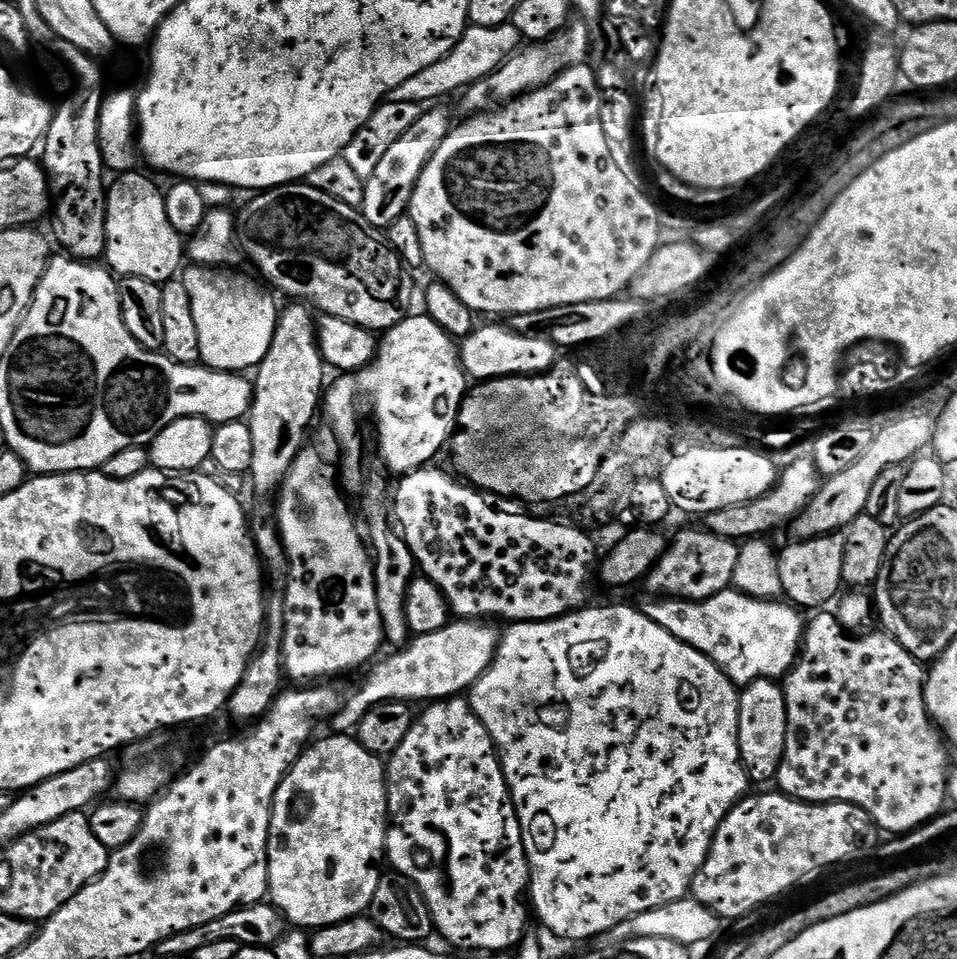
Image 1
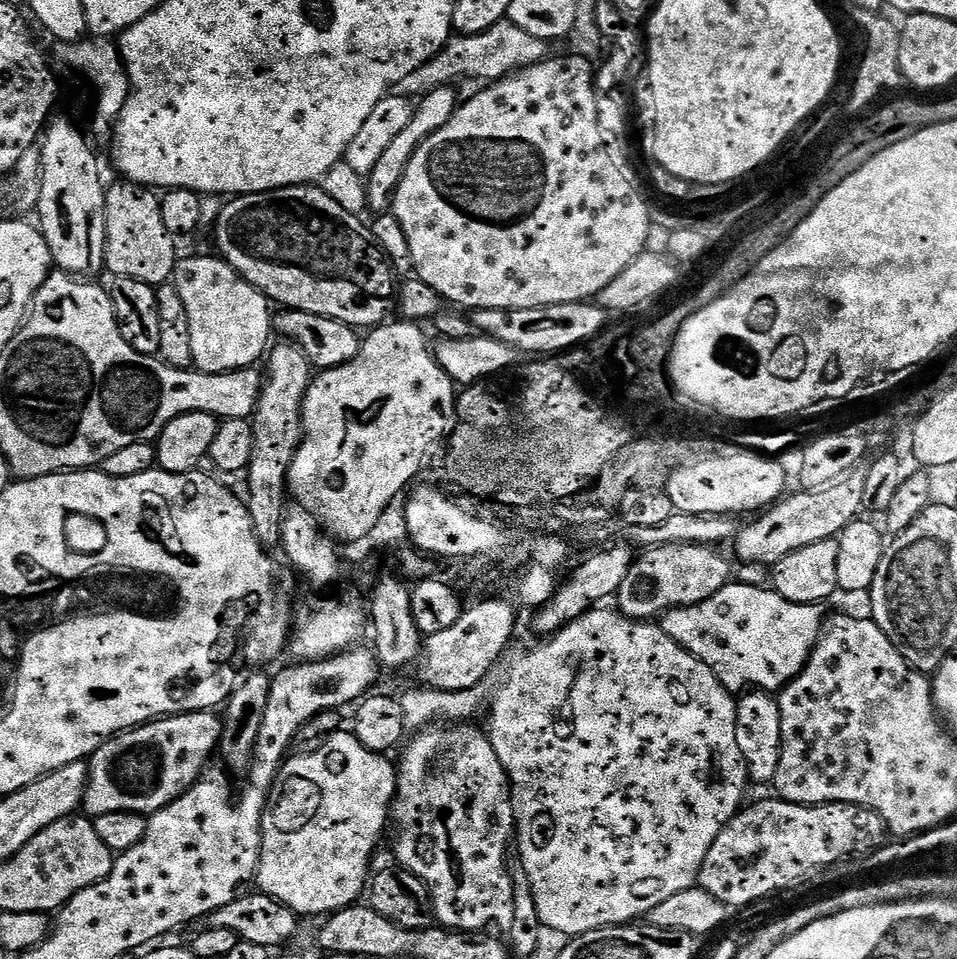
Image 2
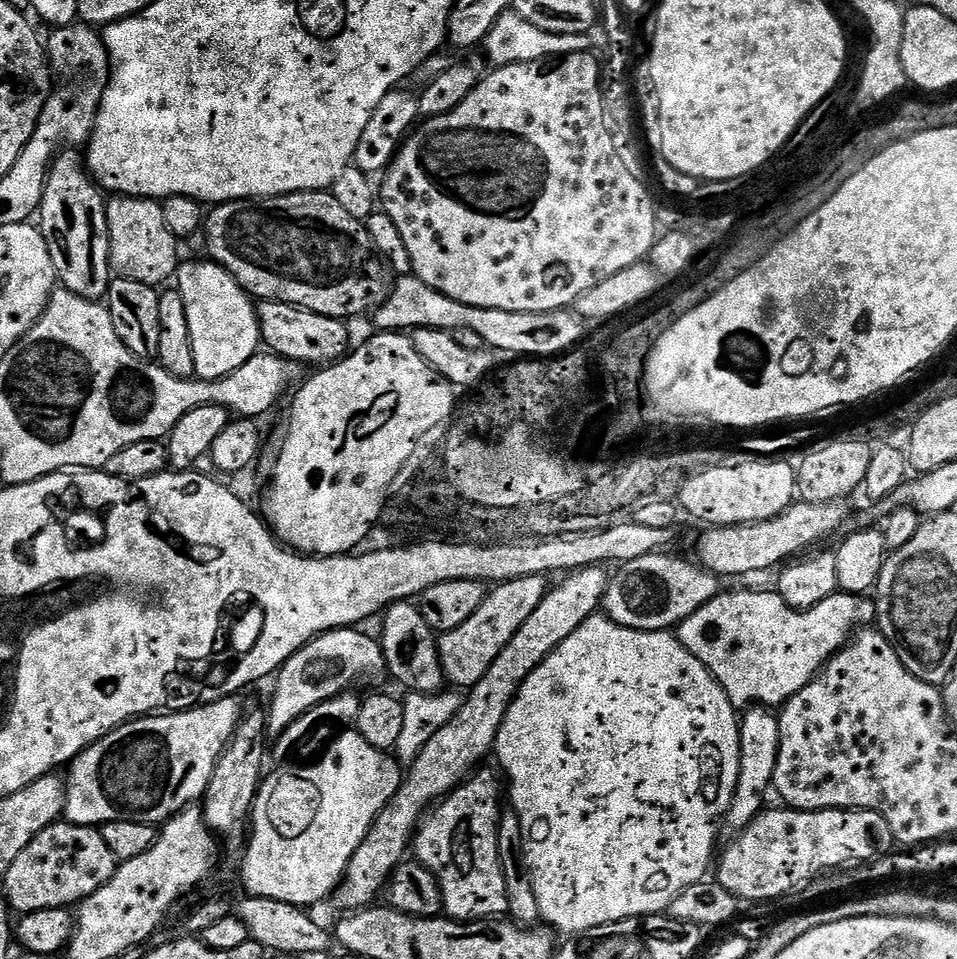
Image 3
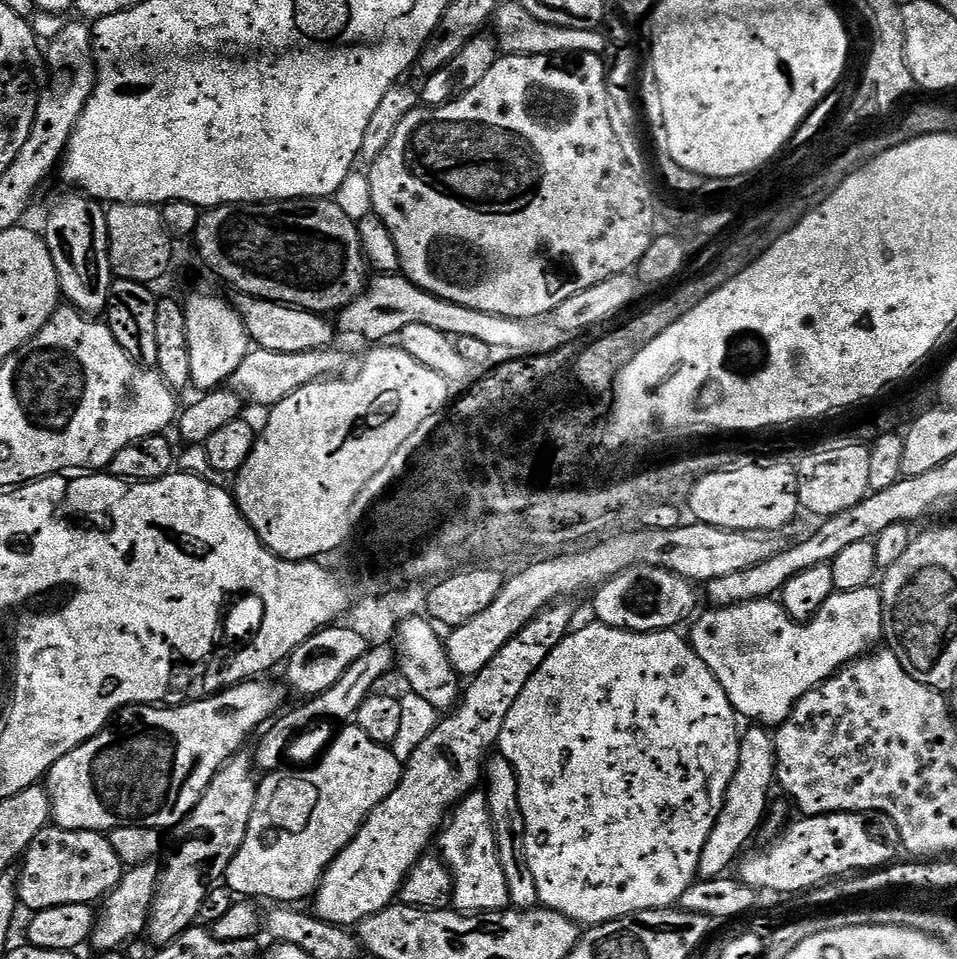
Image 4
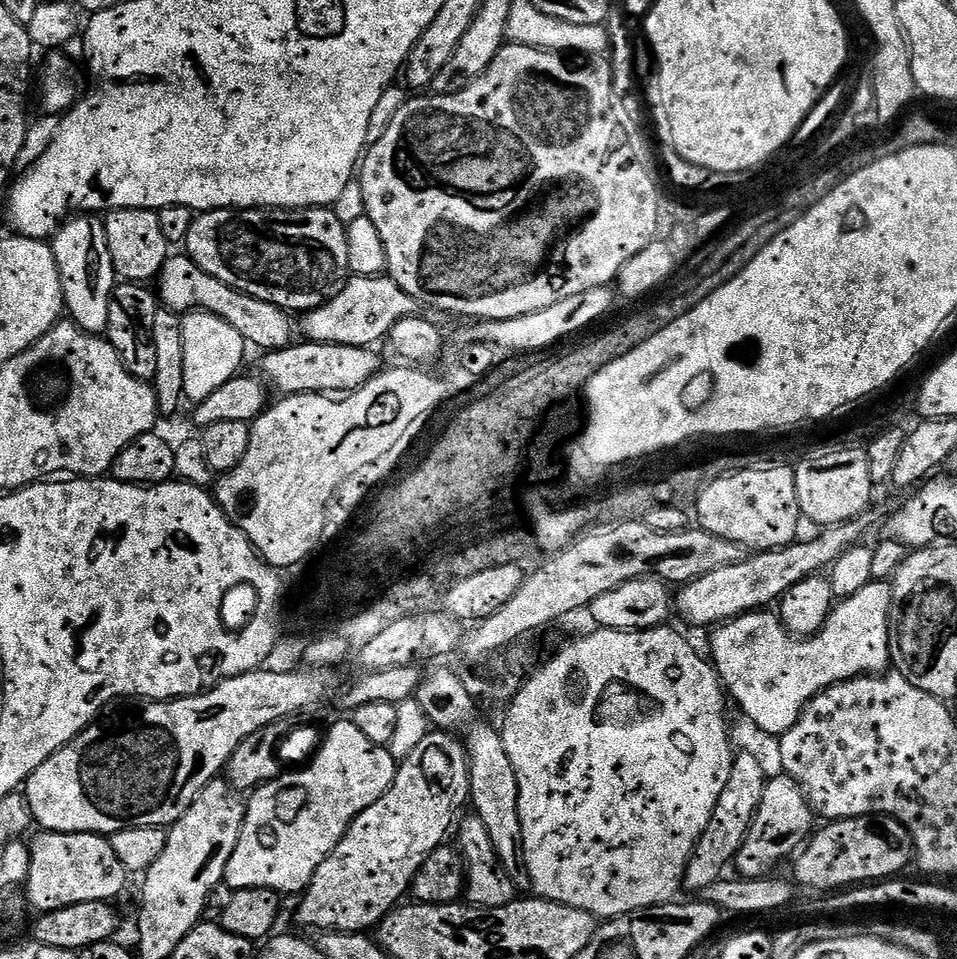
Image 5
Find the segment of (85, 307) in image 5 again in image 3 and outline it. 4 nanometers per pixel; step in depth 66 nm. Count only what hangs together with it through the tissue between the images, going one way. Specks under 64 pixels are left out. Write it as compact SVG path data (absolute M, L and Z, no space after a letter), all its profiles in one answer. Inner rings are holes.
M68 148L53 160L38 211L38 227L46 238L57 281L87 300L103 301L114 273L110 262L106 198L86 171L83 157Z

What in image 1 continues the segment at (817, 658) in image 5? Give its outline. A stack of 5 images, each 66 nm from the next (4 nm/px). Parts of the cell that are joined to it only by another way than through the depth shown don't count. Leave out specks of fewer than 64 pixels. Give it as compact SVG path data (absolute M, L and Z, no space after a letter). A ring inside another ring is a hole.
M719 592L705 600L652 598L643 612L674 638L706 654L737 686L755 680L779 681L800 658L806 620L801 609L780 600L759 600L745 592Z

